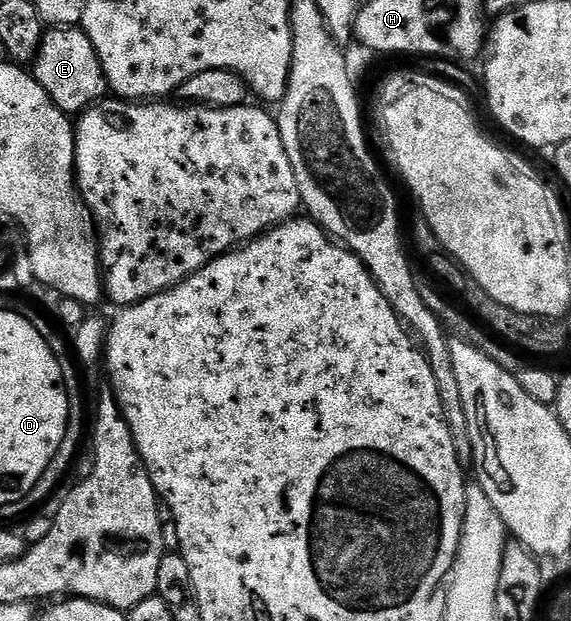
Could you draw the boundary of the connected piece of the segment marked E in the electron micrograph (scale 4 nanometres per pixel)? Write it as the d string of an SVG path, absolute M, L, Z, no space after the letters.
M80 26L49 27L40 40L40 49L30 65L30 71L42 86L42 90L46 90L52 101L69 114L79 114L93 104L99 104L110 92L102 62L98 62L98 54Z

